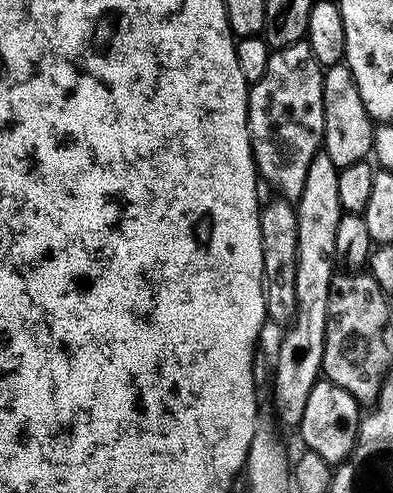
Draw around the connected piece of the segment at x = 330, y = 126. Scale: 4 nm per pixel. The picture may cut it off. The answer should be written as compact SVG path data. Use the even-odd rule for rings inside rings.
M346 63L330 65L323 73L323 142L322 151L333 158L333 166L337 169L353 166L353 162L367 160L372 155L371 147L375 137L376 125L365 110L365 102L361 102L361 90L357 90L357 82L353 78Z

